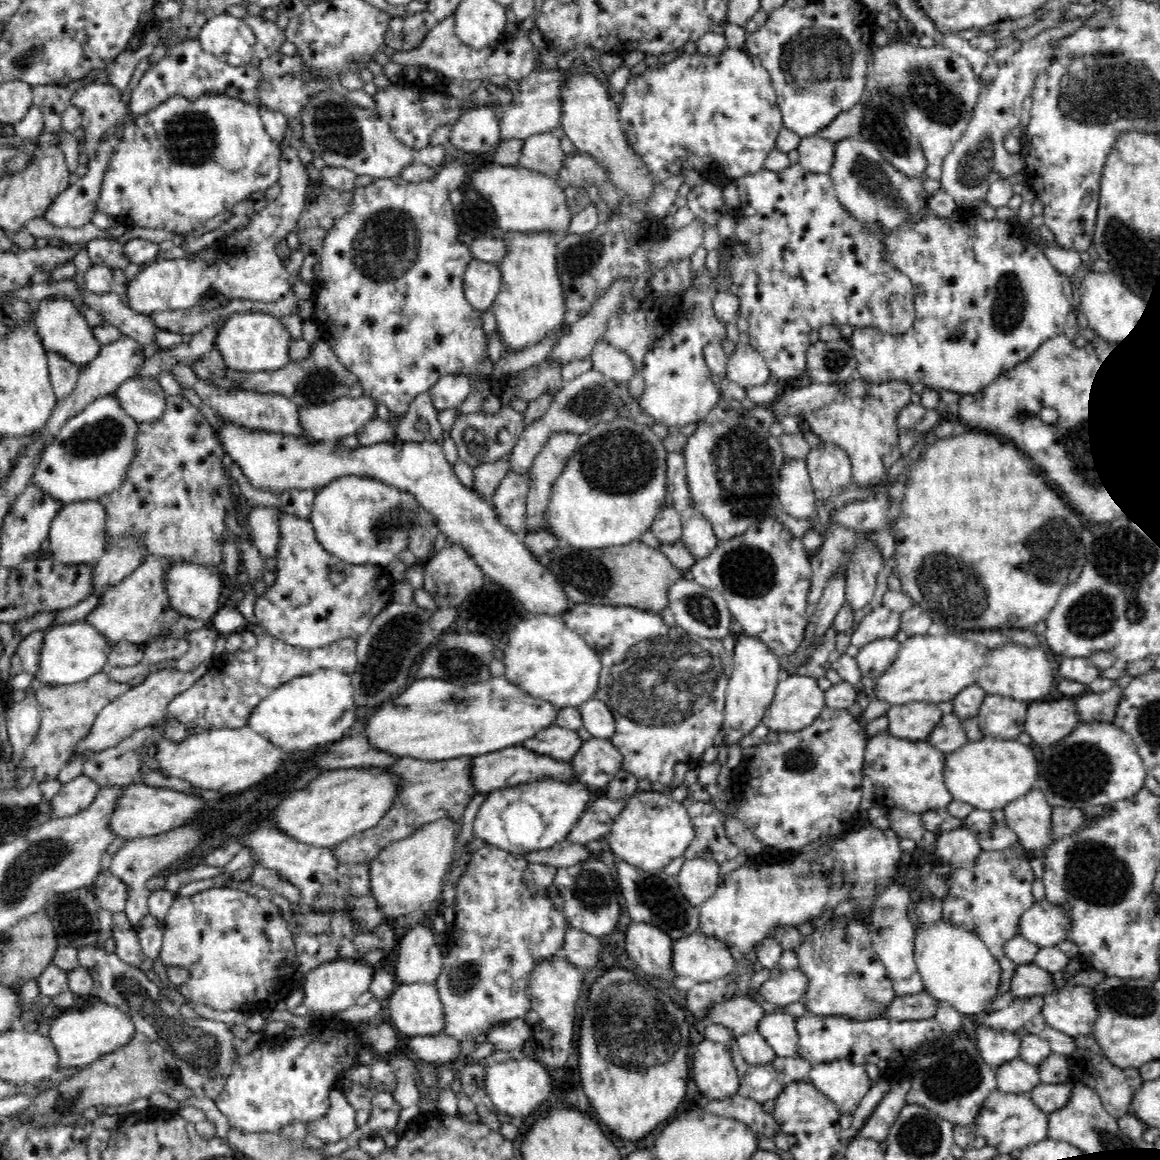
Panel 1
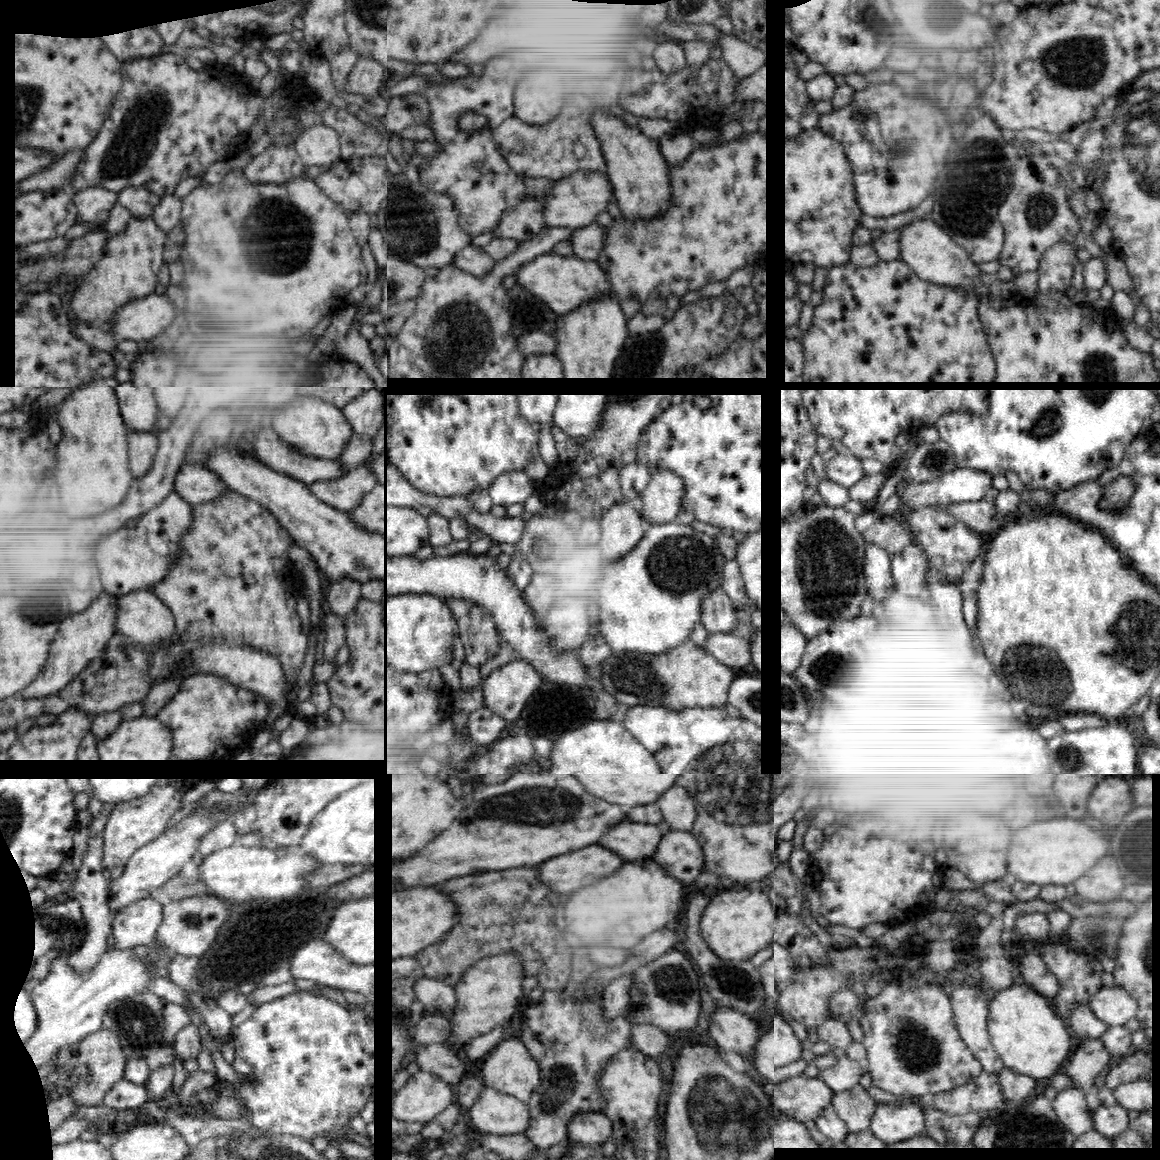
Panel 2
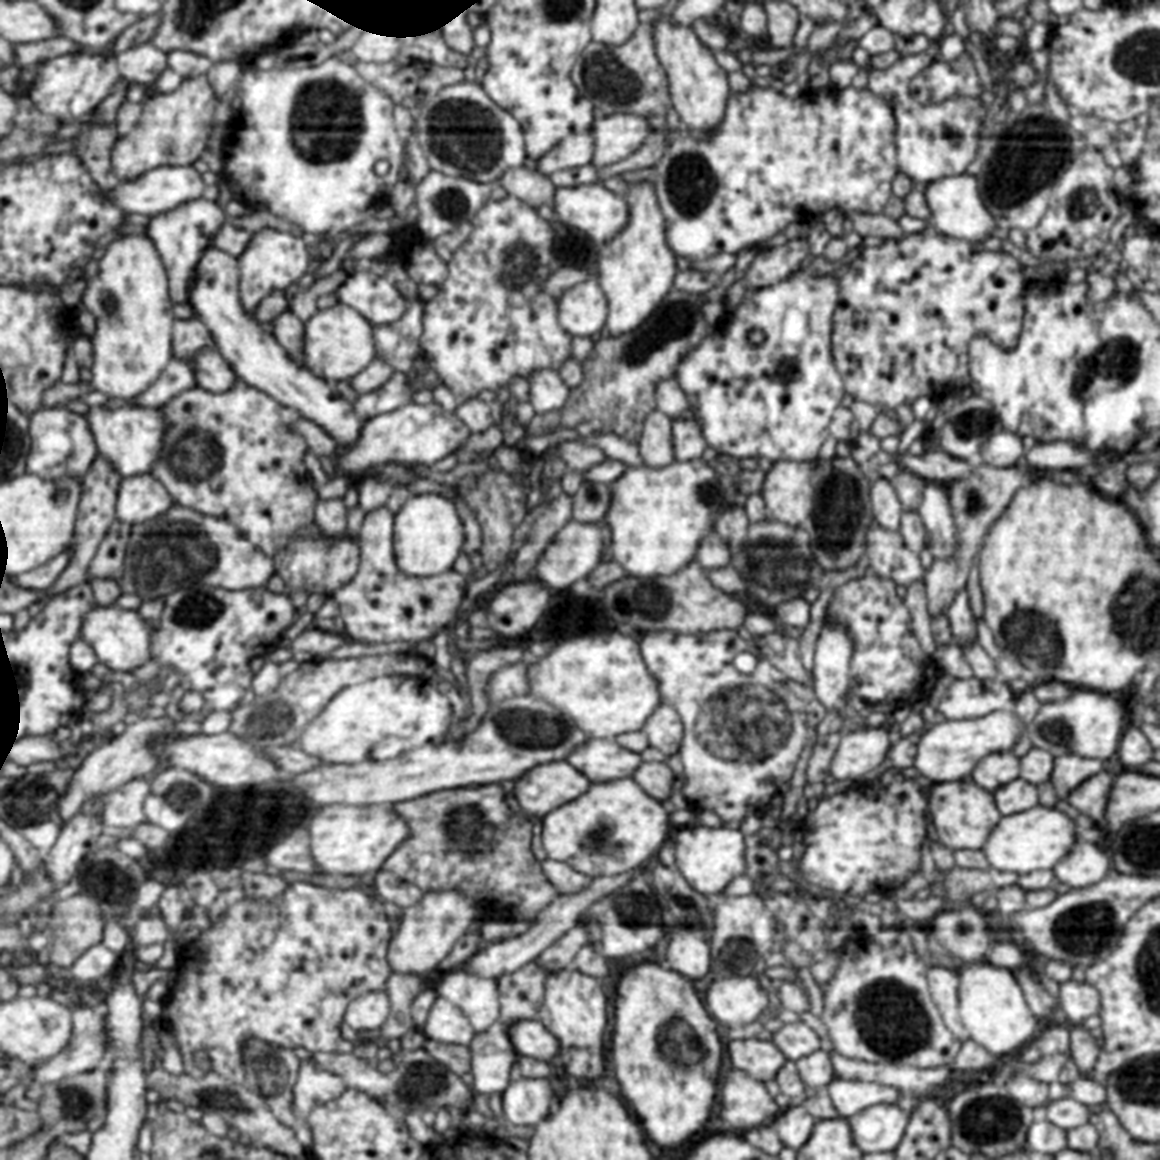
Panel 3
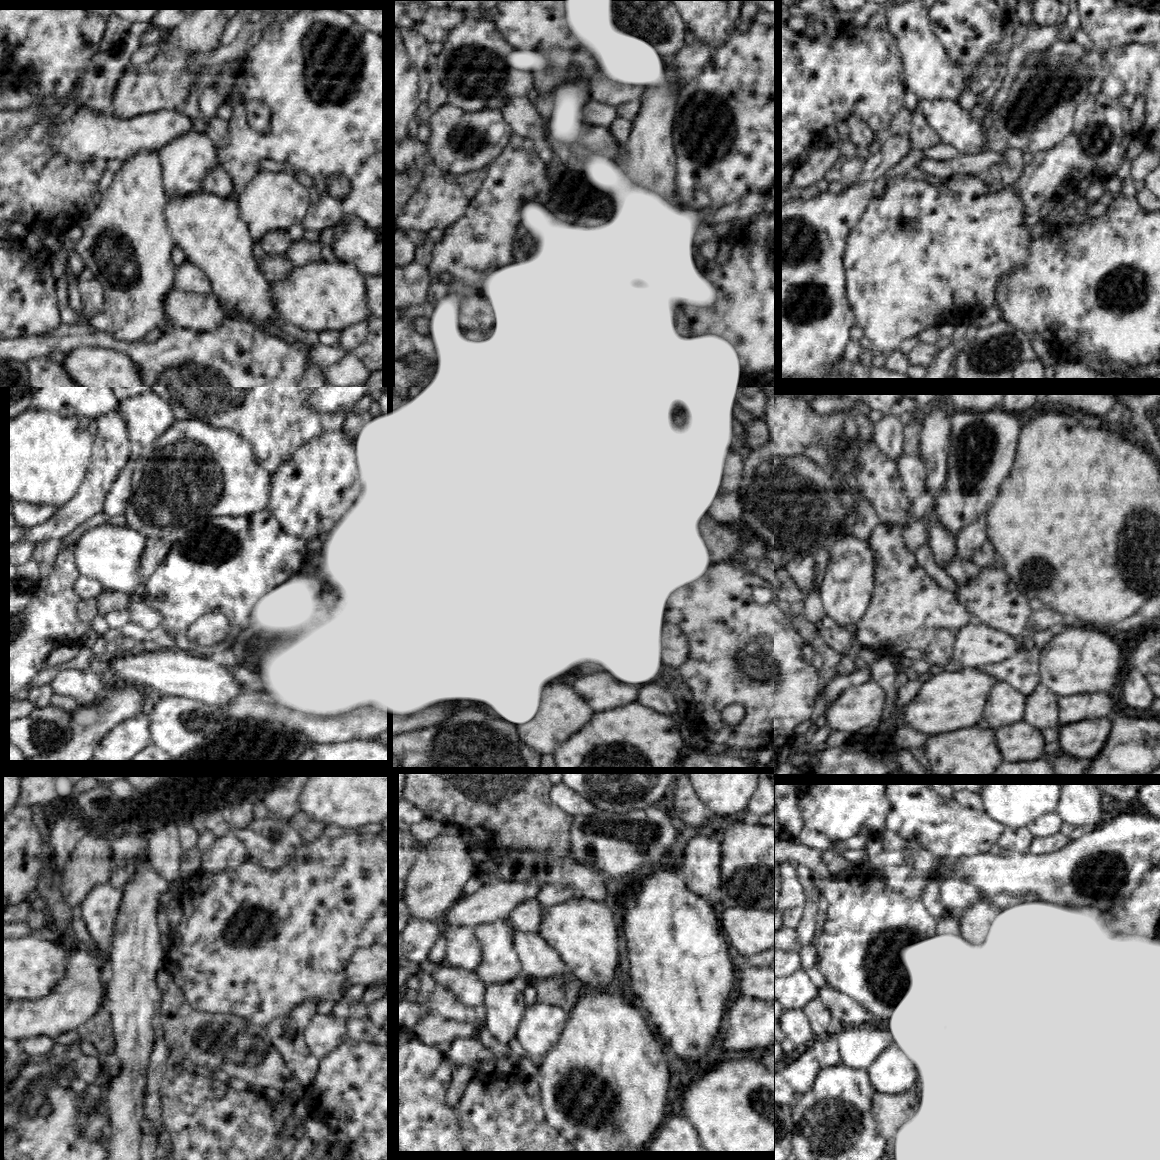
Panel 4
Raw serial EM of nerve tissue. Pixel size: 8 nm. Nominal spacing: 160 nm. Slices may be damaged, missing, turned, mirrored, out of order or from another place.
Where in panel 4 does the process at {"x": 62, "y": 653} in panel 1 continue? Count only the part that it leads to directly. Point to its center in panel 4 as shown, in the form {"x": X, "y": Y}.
{"x": 111, "y": 554}

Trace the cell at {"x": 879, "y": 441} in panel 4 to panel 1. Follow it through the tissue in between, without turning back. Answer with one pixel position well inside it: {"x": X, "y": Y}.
{"x": 795, "y": 488}

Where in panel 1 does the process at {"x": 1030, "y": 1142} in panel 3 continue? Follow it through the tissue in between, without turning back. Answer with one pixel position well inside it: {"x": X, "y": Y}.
{"x": 1017, "y": 1077}

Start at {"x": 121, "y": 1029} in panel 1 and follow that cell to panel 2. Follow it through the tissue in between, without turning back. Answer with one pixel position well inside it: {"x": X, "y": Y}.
{"x": 145, "y": 1154}

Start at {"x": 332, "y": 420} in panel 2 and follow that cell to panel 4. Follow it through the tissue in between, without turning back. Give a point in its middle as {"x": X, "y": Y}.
{"x": 319, "y": 297}

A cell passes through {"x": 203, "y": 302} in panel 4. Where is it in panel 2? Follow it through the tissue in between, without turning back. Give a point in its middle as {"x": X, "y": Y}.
{"x": 196, "y": 485}

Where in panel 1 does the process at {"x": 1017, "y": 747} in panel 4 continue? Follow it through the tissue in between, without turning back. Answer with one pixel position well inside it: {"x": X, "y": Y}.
{"x": 950, "y": 736}

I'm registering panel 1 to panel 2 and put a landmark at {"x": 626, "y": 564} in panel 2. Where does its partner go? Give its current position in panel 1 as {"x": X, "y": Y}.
{"x": 558, "y": 455}

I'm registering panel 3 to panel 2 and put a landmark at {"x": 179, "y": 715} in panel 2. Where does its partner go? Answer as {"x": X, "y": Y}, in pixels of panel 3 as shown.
{"x": 189, "y": 612}

